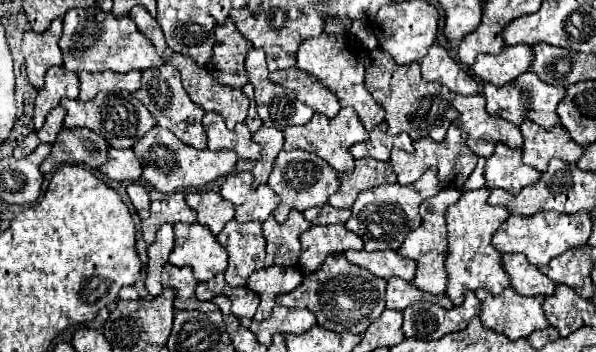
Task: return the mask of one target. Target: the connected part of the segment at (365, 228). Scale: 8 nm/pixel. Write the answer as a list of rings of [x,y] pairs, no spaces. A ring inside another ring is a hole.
[[[430,168],[424,172],[420,180],[416,180],[410,186],[402,186],[398,182],[394,184],[382,184],[378,188],[372,188],[370,192],[360,192],[358,200],[352,206],[352,216],[344,224],[348,230],[352,230],[356,236],[362,236],[364,250],[398,250],[404,236],[420,226],[420,214],[418,206],[422,200],[434,196],[440,192],[436,168]]]

